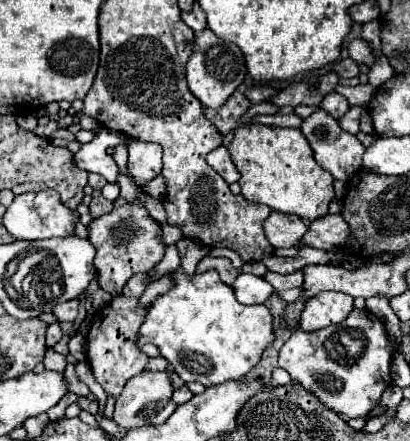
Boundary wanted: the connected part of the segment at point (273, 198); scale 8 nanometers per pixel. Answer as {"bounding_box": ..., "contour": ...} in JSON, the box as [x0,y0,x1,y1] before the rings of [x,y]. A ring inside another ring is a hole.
{"bounding_box":[228,124,334,222],"contour":[[[244,124],[236,128],[234,140],[228,148],[236,168],[242,174],[242,196],[248,202],[266,204],[272,210],[296,214],[308,222],[328,214],[334,198],[334,178],[316,164],[312,148],[298,128]]]}

